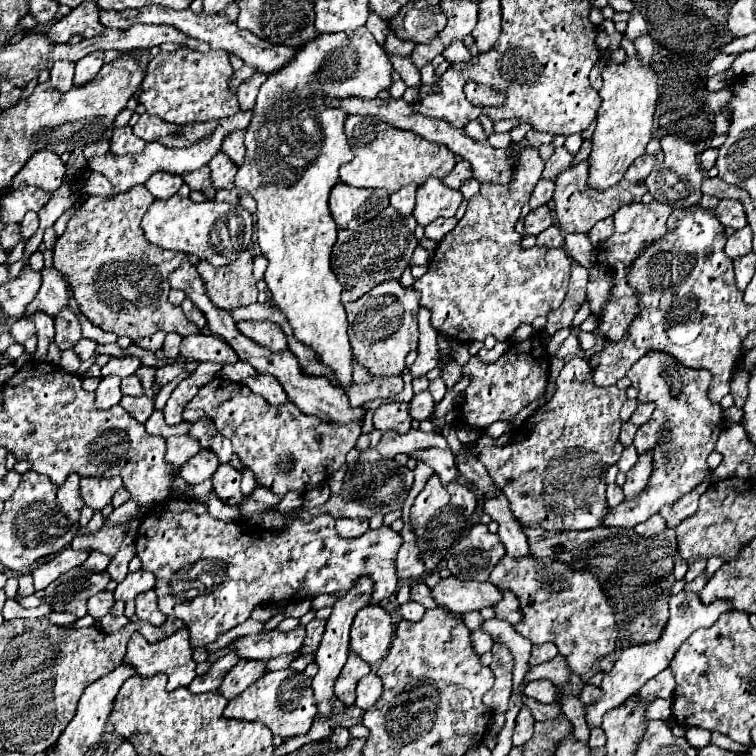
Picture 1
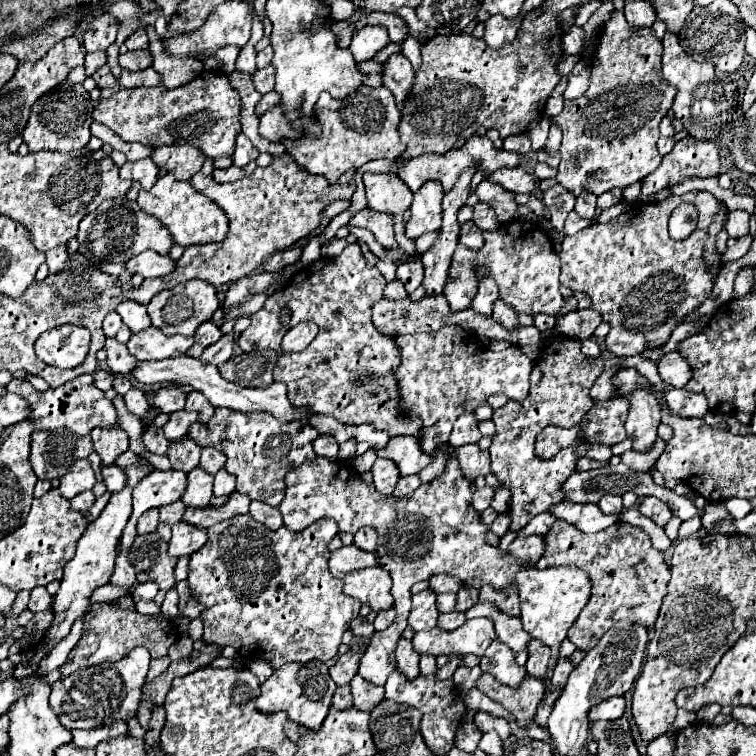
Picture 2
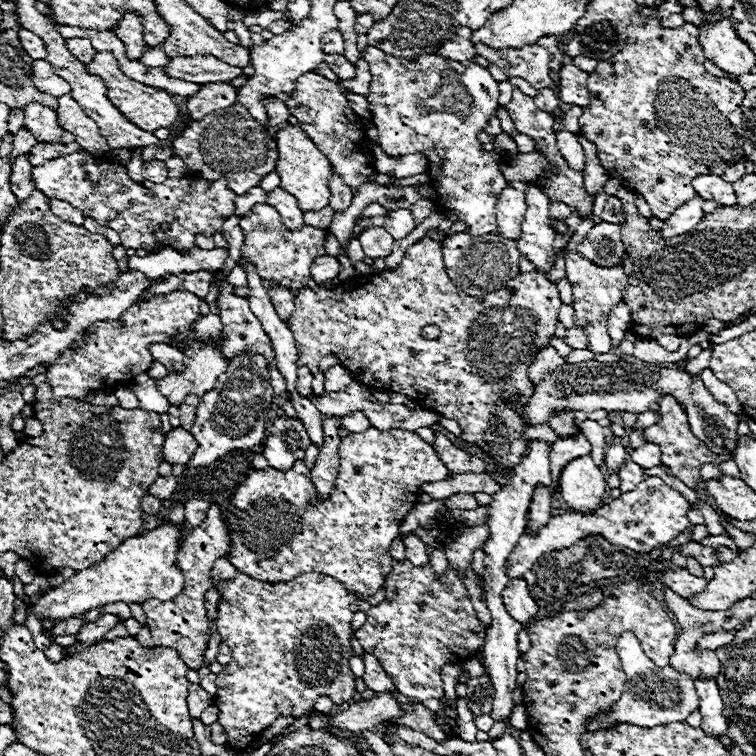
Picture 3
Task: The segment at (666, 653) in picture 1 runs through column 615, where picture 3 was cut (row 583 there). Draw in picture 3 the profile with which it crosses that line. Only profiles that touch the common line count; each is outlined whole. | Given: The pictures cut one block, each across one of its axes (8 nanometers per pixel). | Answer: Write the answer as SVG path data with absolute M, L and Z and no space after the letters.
M686 568L684 570L666 570L664 574L660 574L660 580L670 586L676 594L680 594L682 598L692 598L694 594L702 592L708 584L706 578L698 578L698 576L692 576Z

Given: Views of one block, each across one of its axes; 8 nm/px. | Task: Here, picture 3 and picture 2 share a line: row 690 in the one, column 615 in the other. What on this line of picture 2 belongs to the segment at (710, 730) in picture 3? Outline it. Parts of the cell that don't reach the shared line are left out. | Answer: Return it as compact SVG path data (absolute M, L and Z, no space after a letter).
M610 698L610 700L604 700L602 704L594 706L588 714L590 722L596 722L596 720L616 720L616 718L622 718L626 712L626 698Z

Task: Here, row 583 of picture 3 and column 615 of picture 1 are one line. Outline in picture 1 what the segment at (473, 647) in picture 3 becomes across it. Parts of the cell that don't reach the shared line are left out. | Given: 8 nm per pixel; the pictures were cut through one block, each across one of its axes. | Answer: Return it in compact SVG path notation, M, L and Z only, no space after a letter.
M576 356L576 358L570 358L570 360L564 364L560 376L556 378L556 386L558 386L558 388L556 388L556 392L554 392L554 398L552 398L550 402L546 402L544 406L540 406L522 426L518 426L506 446L502 446L502 448L498 448L498 446L488 446L488 448L484 448L484 450L480 452L478 460L486 466L486 470L490 472L490 476L494 476L496 486L502 488L504 496L506 496L508 502L510 502L512 514L516 516L516 520L518 520L522 526L534 526L534 528L562 528L562 530L592 530L592 528L602 526L602 518L610 512L610 508L608 508L608 504L606 504L604 472L606 472L606 468L608 468L610 464L616 464L616 462L618 462L620 452L624 450L624 446L618 442L618 432L620 432L620 424L622 424L618 412L620 412L622 404L626 402L626 390L620 390L620 388L616 388L616 386L598 388L598 386L590 384L590 364L588 364L588 360L578 358L578 356Z

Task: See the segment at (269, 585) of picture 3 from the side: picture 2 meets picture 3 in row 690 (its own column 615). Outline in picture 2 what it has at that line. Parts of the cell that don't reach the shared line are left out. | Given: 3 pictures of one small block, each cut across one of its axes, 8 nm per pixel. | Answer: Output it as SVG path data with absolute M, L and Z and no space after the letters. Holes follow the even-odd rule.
M694 190L684 196L668 196L664 202L634 202L608 224L564 236L560 282L572 292L588 294L594 310L600 310L612 324L606 348L614 356L634 356L644 352L646 344L666 342L676 324L710 296L712 280L702 250L712 214L716 214L716 198L710 192ZM682 202L698 208L698 226L690 238L676 242L668 236L668 218Z

